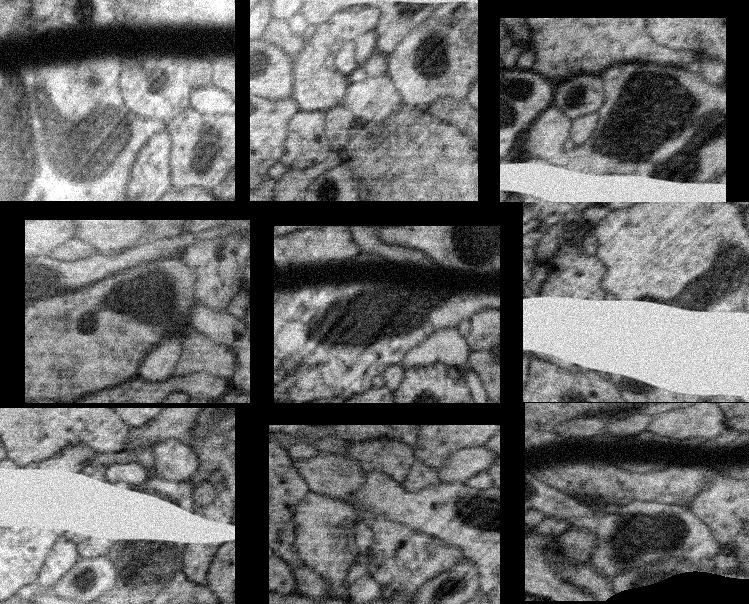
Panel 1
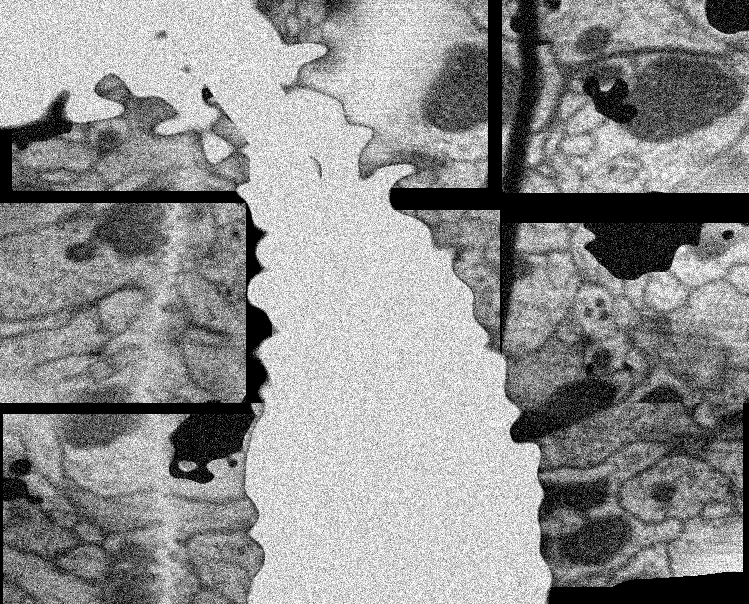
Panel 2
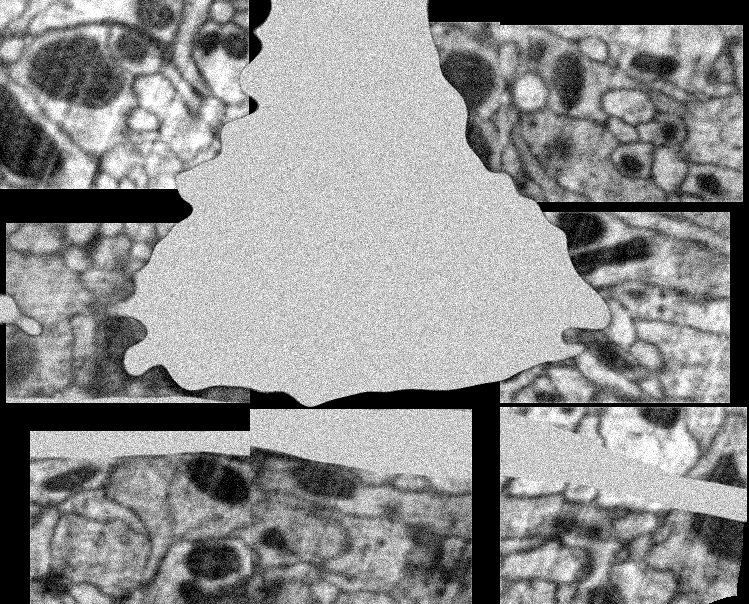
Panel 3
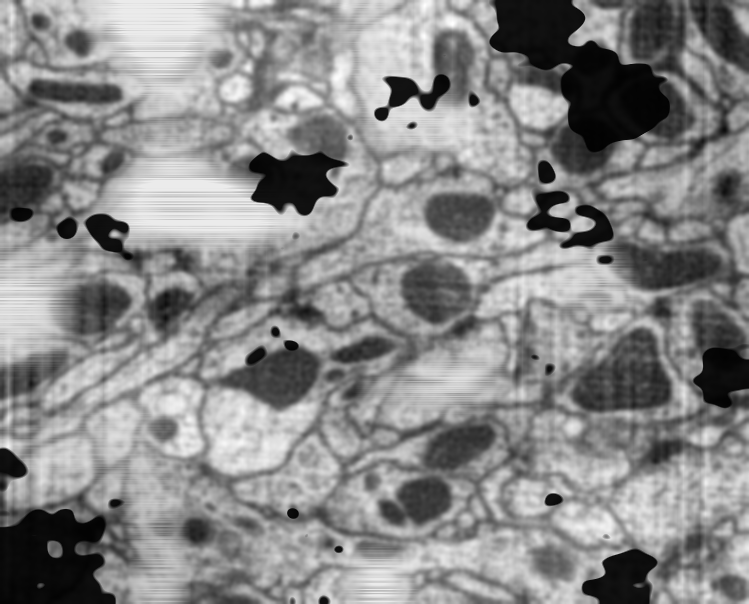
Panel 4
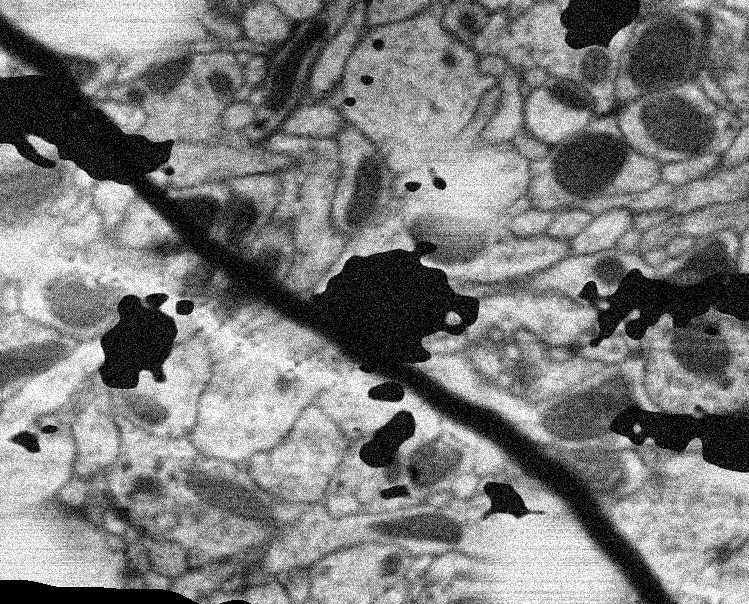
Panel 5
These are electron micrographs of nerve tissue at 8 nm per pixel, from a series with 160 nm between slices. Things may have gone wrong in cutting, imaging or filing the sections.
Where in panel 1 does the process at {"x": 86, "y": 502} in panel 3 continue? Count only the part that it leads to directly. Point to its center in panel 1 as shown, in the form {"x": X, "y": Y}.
{"x": 57, "y": 142}

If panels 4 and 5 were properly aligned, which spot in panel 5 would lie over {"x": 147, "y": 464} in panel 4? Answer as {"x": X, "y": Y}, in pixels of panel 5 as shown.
{"x": 146, "y": 448}

